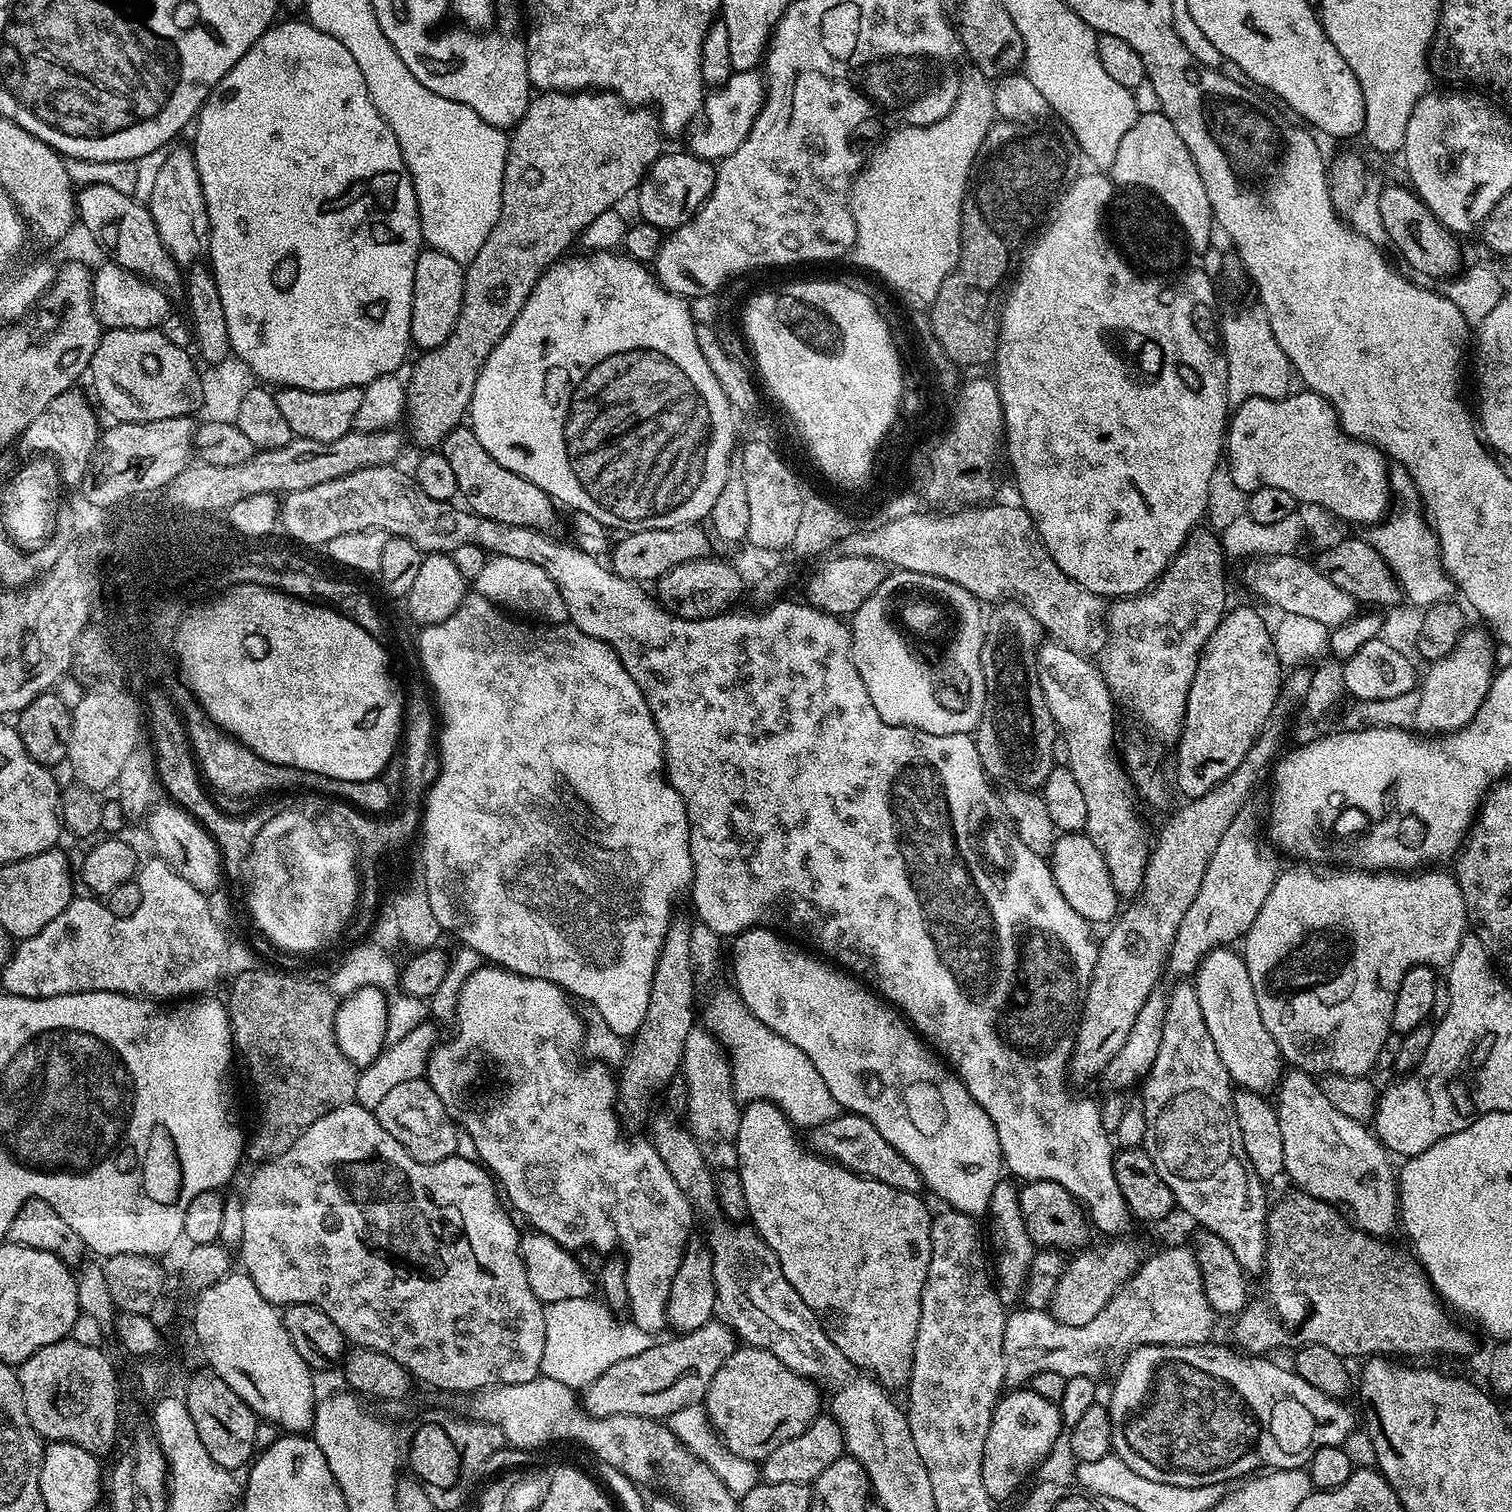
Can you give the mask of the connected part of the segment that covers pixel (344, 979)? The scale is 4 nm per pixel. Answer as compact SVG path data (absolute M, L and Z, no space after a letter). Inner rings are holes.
M356 944L348 952L348 957L340 964L340 969L330 979L330 987L337 997L343 998L357 992L360 988L383 990L388 1001L388 1038L389 1045L401 1042L429 1015L429 1005L423 999L401 991L398 987L398 964L395 964L376 944Z

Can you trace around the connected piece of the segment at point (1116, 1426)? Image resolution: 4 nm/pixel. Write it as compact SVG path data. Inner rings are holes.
M1185 1342L1185 1343L1183 1343L1183 1344L1179 1344L1179 1345L1178 1345L1178 1346L1166 1346L1166 1345L1165 1345L1165 1344L1144 1344L1144 1345L1143 1345L1143 1346L1142 1346L1142 1347L1140 1347L1140 1348L1135 1348L1135 1350L1133 1350L1133 1351L1132 1351L1132 1352L1129 1352L1129 1353L1128 1353L1128 1355L1127 1355L1127 1356L1125 1356L1125 1357L1124 1357L1124 1363L1123 1363L1123 1364L1121 1364L1121 1365L1119 1365L1119 1368L1118 1368L1118 1371L1117 1371L1117 1372L1116 1372L1116 1373L1115 1373L1115 1376L1116 1376L1116 1375L1117 1375L1117 1376L1116 1376L1116 1381L1114 1381L1114 1382L1113 1382L1113 1384L1112 1384L1112 1393L1110 1393L1110 1394L1109 1394L1109 1396L1108 1396L1108 1400L1107 1400L1107 1399L1106 1399L1106 1407L1107 1407L1107 1410L1108 1410L1108 1413L1109 1413L1109 1414L1110 1414L1110 1422L1111 1422L1111 1423L1112 1423L1112 1452L1113 1452L1113 1453L1114 1453L1114 1455L1115 1455L1115 1456L1117 1456L1117 1457L1118 1457L1118 1458L1122 1458L1122 1462L1126 1462L1126 1466L1130 1466L1130 1470L1134 1470L1134 1474L1142 1474L1142 1478L1150 1478L1150 1482L1166 1482L1166 1483L1167 1483L1167 1484L1169 1484L1169 1485L1170 1485L1170 1486L1186 1486L1186 1487L1187 1487L1187 1488L1197 1488L1197 1487L1198 1487L1198 1486L1210 1486L1210 1485L1211 1485L1211 1484L1219 1484L1219 1485L1221 1485L1221 1486L1224 1486L1224 1485L1227 1485L1227 1484L1226 1484L1226 1482L1227 1482L1227 1480L1236 1480L1236 1479L1237 1479L1237 1480L1236 1480L1236 1481L1239 1481L1239 1480L1240 1480L1240 1479L1241 1479L1241 1478L1248 1478L1248 1477L1251 1477L1251 1476L1252 1476L1252 1475L1253 1475L1253 1474L1256 1474L1256 1473L1259 1473L1259 1472L1260 1472L1260 1471L1261 1471L1261 1470L1275 1470L1275 1469L1277 1469L1277 1468L1304 1468L1304 1467L1305 1467L1305 1465L1307 1465L1307 1463L1308 1463L1308 1460L1309 1460L1309 1459L1310 1459L1310 1458L1311 1458L1311 1456L1312 1456L1312 1452L1313 1452L1313 1450L1314 1450L1314 1449L1315 1449L1315 1448L1321 1448L1321 1447L1322 1447L1322 1446L1340 1446L1340 1445L1343 1445L1343 1444L1344 1444L1344 1443L1345 1443L1345 1442L1344 1442L1344 1441L1343 1441L1343 1440L1344 1440L1344 1439L1346 1439L1346 1438L1347 1438L1347 1436L1348 1436L1348 1435L1350 1435L1350 1434L1351 1434L1351 1432L1352 1432L1352 1427L1354 1427L1354 1426L1355 1426L1355 1424L1356 1424L1356 1416L1355 1416L1355 1414L1354 1414L1354 1413L1352 1413L1352 1412L1351 1412L1351 1410L1350 1410L1350 1409L1348 1409L1348 1408L1347 1408L1347 1406L1346 1406L1346 1405L1347 1405L1347 1403L1345 1403L1345 1401L1344 1401L1344 1400L1336 1400L1336 1399L1335 1399L1335 1398L1333 1398L1333 1397L1332 1397L1332 1396L1327 1396L1327 1395L1326 1395L1326 1394L1322 1394L1322 1390L1314 1390L1314 1386L1310 1386L1310 1382L1306 1382L1306 1378L1302 1378L1302 1377L1301 1377L1301 1376L1300 1376L1300 1375L1298 1375L1298 1373L1296 1373L1296 1372L1295 1372L1295 1370L1293 1370L1293 1369L1292 1369L1292 1368L1291 1368L1291 1367L1288 1367L1288 1366L1285 1366L1285 1368L1283 1368L1283 1366L1282 1366L1282 1365L1280 1365L1280 1364L1275 1364L1275 1362L1274 1362L1274 1361L1272 1361L1272 1360L1268 1360L1268 1359L1272 1359L1272 1358L1265 1358L1265 1357L1264 1357L1264 1356L1263 1356L1263 1355L1260 1355L1260 1354L1245 1354L1245 1353L1244 1353L1244 1352L1243 1352L1243 1351L1240 1351L1240 1350L1237 1350L1237 1349L1236 1349L1236 1348L1235 1348L1235 1347L1232 1347L1232 1346L1229 1346L1229 1345L1228 1345L1228 1344L1227 1344L1227 1343L1225 1343L1225 1344L1226 1344L1226 1345L1224 1345L1224 1344L1204 1344L1204 1343L1205 1343L1205 1342Z

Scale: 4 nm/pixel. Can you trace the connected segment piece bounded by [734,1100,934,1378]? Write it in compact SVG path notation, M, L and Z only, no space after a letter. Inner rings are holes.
M754 1100L743 1105L740 1113L740 1125L734 1141L736 1147L736 1161L734 1167L742 1178L742 1190L746 1190L746 1206L748 1207L748 1220L751 1227L756 1229L756 1234L761 1236L774 1250L778 1262L782 1266L782 1274L786 1274L786 1282L798 1290L802 1302L814 1310L814 1314L820 1320L820 1324L826 1330L830 1342L846 1354L850 1363L865 1373L876 1378L884 1376L896 1376L899 1372L908 1374L912 1368L912 1355L914 1354L915 1335L918 1334L919 1311L922 1310L922 1290L926 1282L927 1267L931 1260L931 1226L933 1213L928 1213L926 1205L920 1201L921 1197L914 1192L894 1190L894 1186L886 1186L877 1180L871 1180L860 1176L856 1172L846 1170L841 1164L833 1164L831 1160L816 1155L811 1147L802 1145L796 1141L797 1129L788 1121L786 1114L776 1104L765 1100Z

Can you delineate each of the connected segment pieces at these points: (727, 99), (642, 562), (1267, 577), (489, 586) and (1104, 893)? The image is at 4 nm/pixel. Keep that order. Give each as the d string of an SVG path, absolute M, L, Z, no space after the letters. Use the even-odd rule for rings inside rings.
M756 70L733 72L724 85L709 91L704 97L702 109L704 125L701 128L699 126L693 127L690 132L692 155L700 156L704 160L719 162L725 156L734 154L734 150L738 150L738 146L742 146L742 142L746 142L746 138L762 110L765 91L765 77Z
M687 524L681 528L667 528L666 530L642 530L630 532L619 537L611 545L610 567L613 572L637 582L656 582L660 577L673 570L676 566L682 566L691 560L703 560L709 555L708 540L710 536L703 527L695 524Z
M1297 554L1270 556L1249 559L1243 566L1245 586L1254 595L1261 596L1266 603L1273 604L1278 610L1277 613L1302 614L1306 618L1314 618L1314 622L1322 622L1322 626L1329 630L1357 615L1357 600L1346 594L1345 590L1334 586L1311 559L1303 560Z
M492 556L485 559L482 574L478 574L478 578L474 581L474 588L491 604L509 613L525 612L528 615L525 617L536 622L543 622L545 625L569 623L566 602L562 602L562 594L558 594L558 586L550 582L550 574L546 574L542 566L534 566L534 562L529 560L505 556Z
M1065 832L1057 835L1052 847L1050 867L1054 874L1054 882L1058 882L1058 890L1062 890L1062 898L1066 898L1066 902L1070 902L1070 906L1074 906L1076 913L1088 921L1089 925L1107 925L1116 919L1122 904L1121 897L1116 895L1110 870L1106 870L1106 858L1102 858L1098 846L1090 842L1087 834Z

